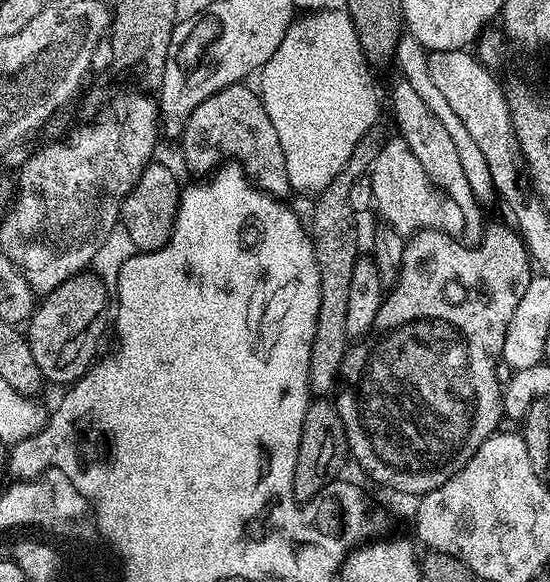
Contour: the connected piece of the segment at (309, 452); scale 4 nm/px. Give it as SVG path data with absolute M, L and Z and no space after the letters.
M313 398L310 399L309 405L307 406L307 414L303 418L303 426L301 427L301 437L299 438L299 454L295 458L295 478L293 479L293 497L295 497L299 502L308 502L313 499L313 497L318 496L325 487L333 480L338 479L342 475L341 472L345 468L345 460L347 464L347 457L349 456L349 443L345 441L345 431L343 430L343 422L339 418L339 410L337 409L336 403L329 398Z

